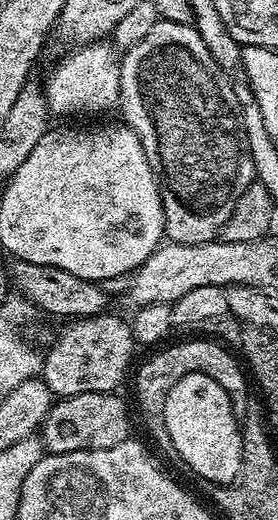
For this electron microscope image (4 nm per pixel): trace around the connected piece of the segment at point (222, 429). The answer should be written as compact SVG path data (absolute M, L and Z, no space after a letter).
M199 372L182 376L172 388L165 400L165 426L172 440L174 456L179 456L197 476L203 481L212 481L215 487L231 484L241 471L241 451L243 450L243 435L241 421L235 418L237 409L231 405L225 389L211 379L209 375Z

